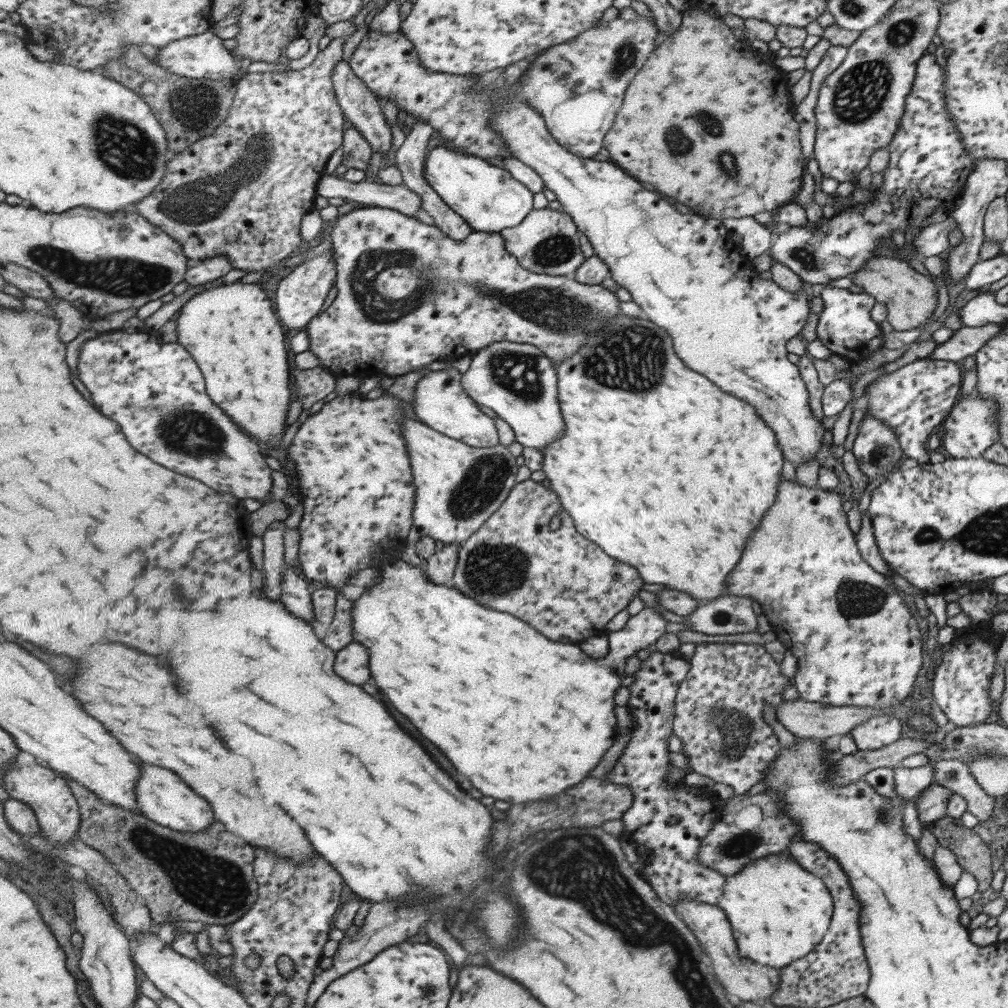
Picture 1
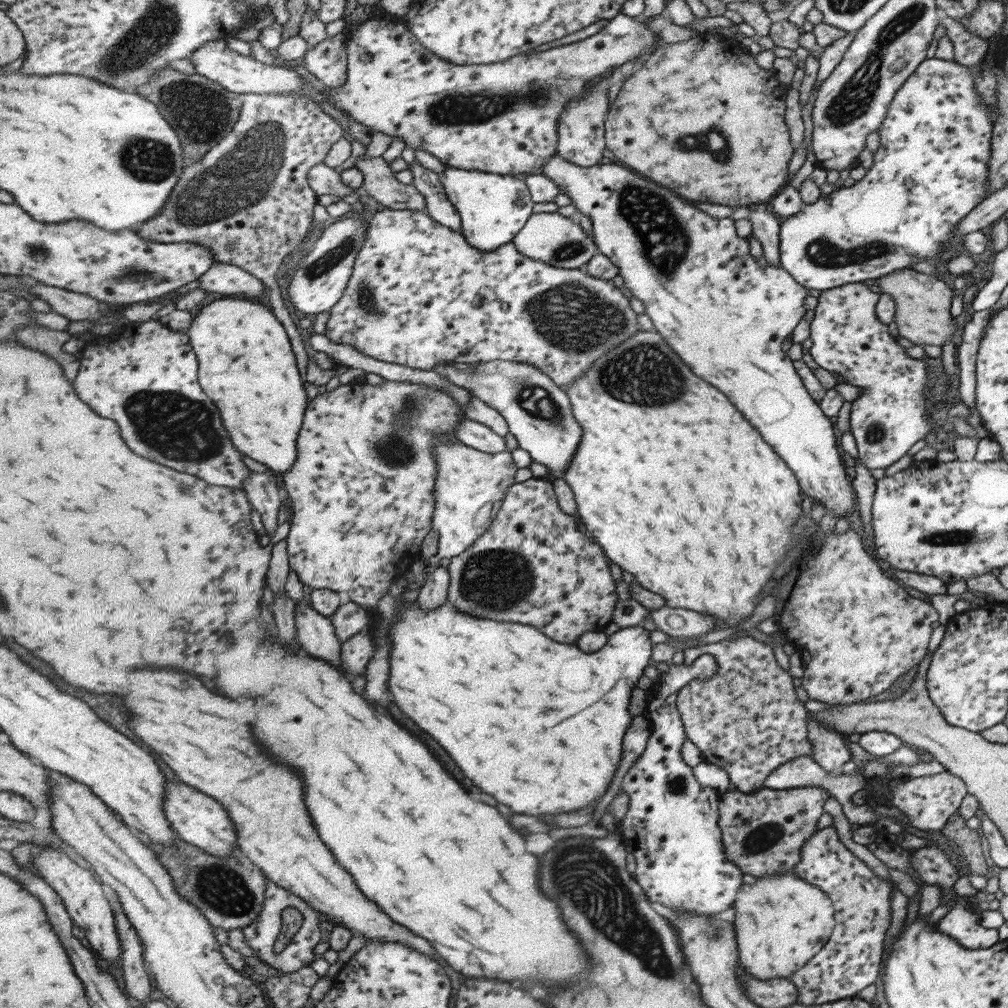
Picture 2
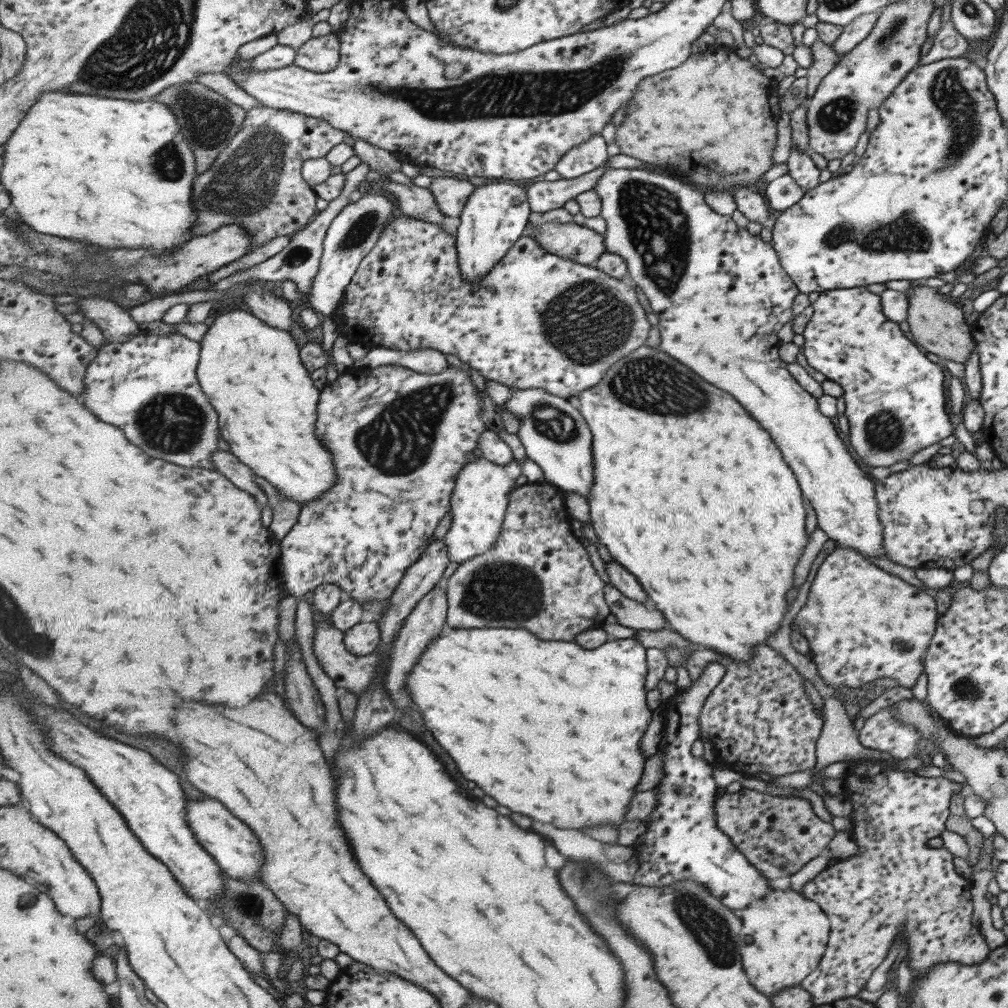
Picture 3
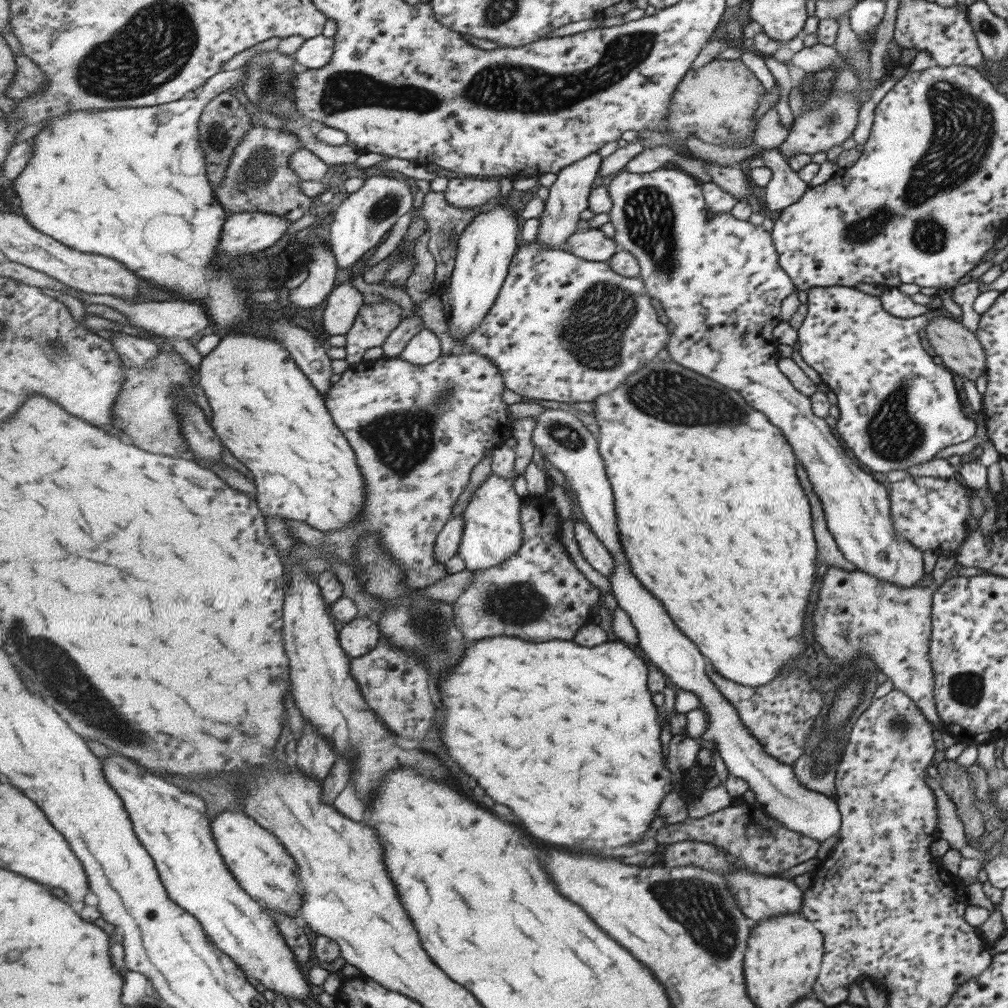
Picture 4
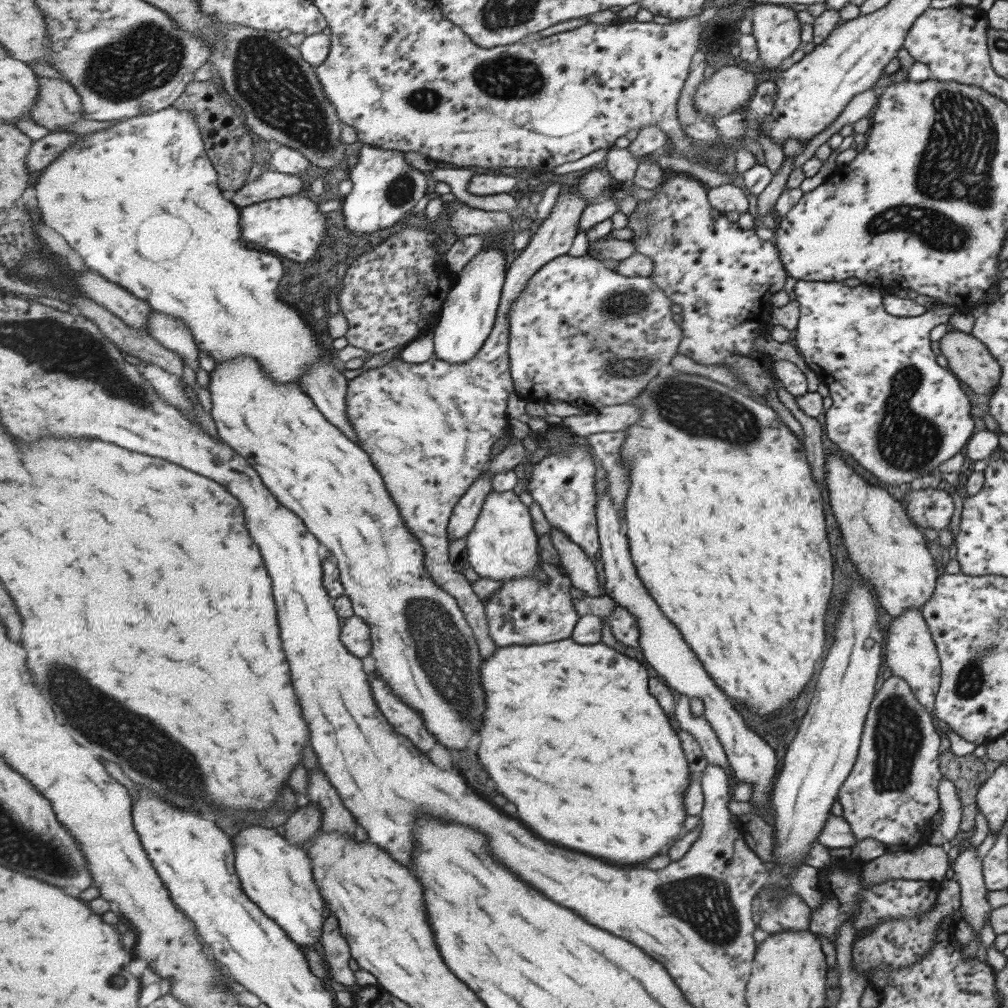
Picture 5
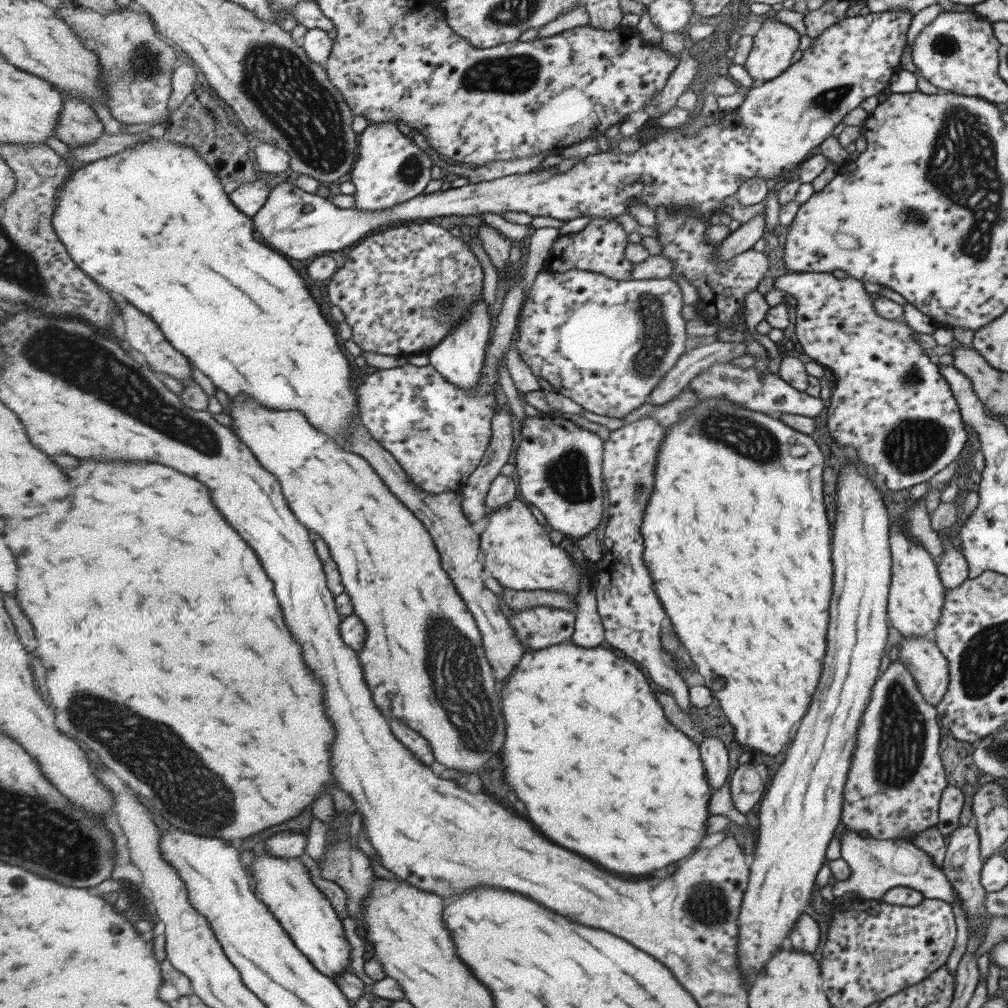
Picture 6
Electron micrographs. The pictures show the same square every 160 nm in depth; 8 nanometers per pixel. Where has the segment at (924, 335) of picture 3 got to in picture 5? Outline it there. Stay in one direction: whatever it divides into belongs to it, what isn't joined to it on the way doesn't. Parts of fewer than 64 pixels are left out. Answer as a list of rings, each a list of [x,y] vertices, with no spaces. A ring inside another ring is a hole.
[[[949,328],[938,342],[940,354],[947,360],[946,368],[960,382],[964,382],[977,395],[993,396],[994,388],[999,387],[997,381],[1000,377],[1000,368],[980,340],[977,340],[969,333],[967,334],[957,331],[954,328]]]

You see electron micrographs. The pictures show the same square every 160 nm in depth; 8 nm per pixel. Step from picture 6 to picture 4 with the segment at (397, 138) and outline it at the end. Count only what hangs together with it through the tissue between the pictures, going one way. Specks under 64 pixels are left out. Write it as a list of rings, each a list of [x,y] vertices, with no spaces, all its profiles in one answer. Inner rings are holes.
[[[373,175],[364,181],[356,193],[344,199],[334,212],[330,226],[330,247],[337,259],[338,268],[345,270],[373,252],[397,224],[397,220],[413,208],[414,194],[415,190],[405,180],[387,175]]]

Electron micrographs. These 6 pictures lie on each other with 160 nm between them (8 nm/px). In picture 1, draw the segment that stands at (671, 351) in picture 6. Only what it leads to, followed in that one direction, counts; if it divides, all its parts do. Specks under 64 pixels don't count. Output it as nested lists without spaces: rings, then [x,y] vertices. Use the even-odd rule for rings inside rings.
[[[363,206],[349,211],[346,215],[338,218],[331,231],[332,244],[337,255],[337,278],[338,289],[335,300],[329,308],[321,312],[305,328],[310,341],[309,350],[320,360],[327,372],[337,377],[354,376],[358,379],[371,378],[371,376],[396,376],[407,374],[415,370],[421,370],[423,366],[435,362],[435,360],[452,360],[459,356],[470,356],[478,350],[489,346],[491,343],[508,340],[518,343],[531,343],[537,345],[546,355],[551,357],[555,368],[564,363],[566,358],[575,354],[595,331],[602,329],[608,321],[620,315],[619,298],[615,292],[603,288],[600,284],[581,284],[573,275],[553,276],[531,272],[523,268],[517,258],[506,247],[506,240],[500,232],[475,231],[465,240],[453,240],[446,235],[437,225],[429,225],[420,222],[416,216],[409,216],[397,209],[383,207]]]

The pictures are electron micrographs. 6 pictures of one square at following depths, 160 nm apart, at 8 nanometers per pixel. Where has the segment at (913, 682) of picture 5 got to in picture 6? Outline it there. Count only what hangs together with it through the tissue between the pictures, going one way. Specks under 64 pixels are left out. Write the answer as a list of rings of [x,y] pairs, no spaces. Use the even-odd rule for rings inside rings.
[[[901,638],[897,660],[911,673],[923,700],[935,706],[945,694],[949,675],[937,645],[924,638]]]

